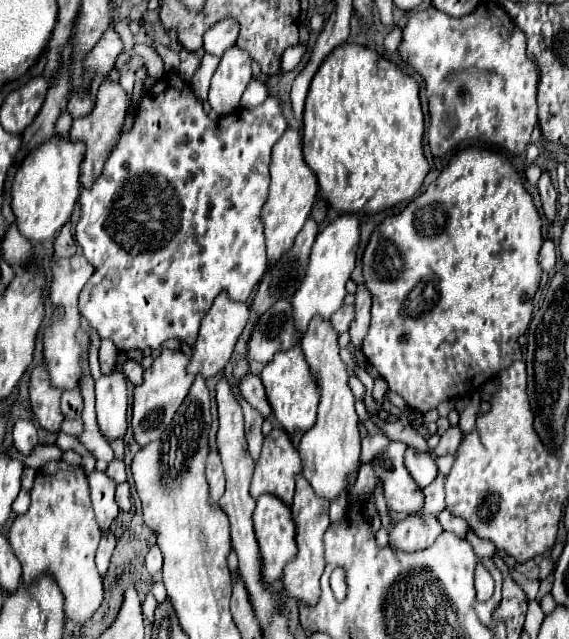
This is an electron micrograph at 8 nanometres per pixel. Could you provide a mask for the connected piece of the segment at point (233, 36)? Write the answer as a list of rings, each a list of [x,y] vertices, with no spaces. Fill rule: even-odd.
[[[223,19],[217,25],[213,25],[207,33],[205,33],[205,43],[203,49],[211,55],[221,57],[229,47],[235,45],[239,35],[239,27],[235,19]]]

